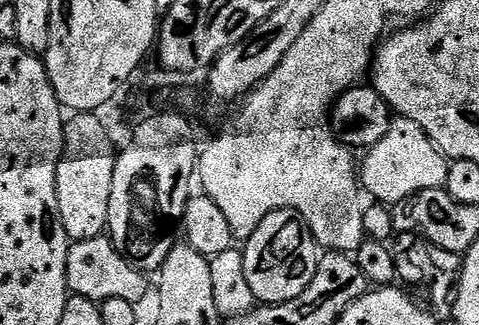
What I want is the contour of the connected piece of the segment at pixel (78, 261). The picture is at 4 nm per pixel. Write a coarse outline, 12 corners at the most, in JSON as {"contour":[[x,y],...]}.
{"contour":[[106,234],[72,242],[67,289],[139,305],[148,276]]}

